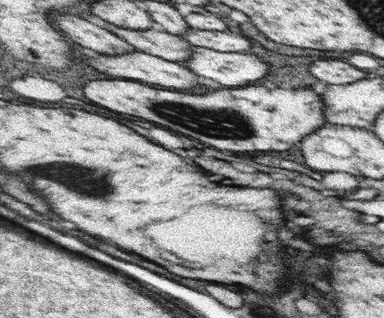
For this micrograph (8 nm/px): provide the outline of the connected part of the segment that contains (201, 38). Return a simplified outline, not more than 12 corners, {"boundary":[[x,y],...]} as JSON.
{"boundary":[[191,28],[192,46],[218,52],[245,52],[250,40],[238,34]]}

